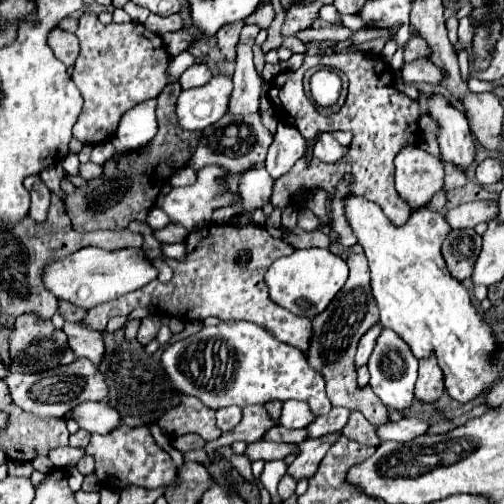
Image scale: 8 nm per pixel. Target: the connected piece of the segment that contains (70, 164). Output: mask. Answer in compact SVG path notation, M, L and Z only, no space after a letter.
M68 153L61 161L61 165L68 174L77 176L79 173L80 162L78 155L75 153Z

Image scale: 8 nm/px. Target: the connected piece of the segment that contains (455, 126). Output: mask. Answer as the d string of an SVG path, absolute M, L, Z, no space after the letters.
M434 93L428 97L428 115L430 119L438 125L438 145L440 145L440 153L444 161L452 161L454 165L462 167L464 171L468 169L468 165L474 161L474 139L468 127L468 121L464 117L462 111L458 111L454 105L448 103L448 99L440 93Z

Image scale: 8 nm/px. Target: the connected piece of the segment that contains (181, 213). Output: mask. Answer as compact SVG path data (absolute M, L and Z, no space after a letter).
M210 165L208 169L200 169L198 171L198 181L190 187L172 187L170 193L160 195L156 199L156 207L160 207L172 223L178 223L182 227L186 227L188 231L196 231L200 227L206 227L206 223L210 223L212 219L212 211L218 207L226 207L232 203L232 197L238 195L238 179L230 179L228 177L228 189L218 185L216 179L218 177L228 177L228 173L216 165Z

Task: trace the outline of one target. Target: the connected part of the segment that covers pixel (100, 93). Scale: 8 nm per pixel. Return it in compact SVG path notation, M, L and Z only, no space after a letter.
M92 11L80 17L76 31L80 39L80 55L74 65L72 81L84 97L84 109L74 125L74 137L86 145L96 145L110 139L120 117L134 105L156 97L168 83L166 53L160 35L148 31L140 23L110 23L102 25Z

